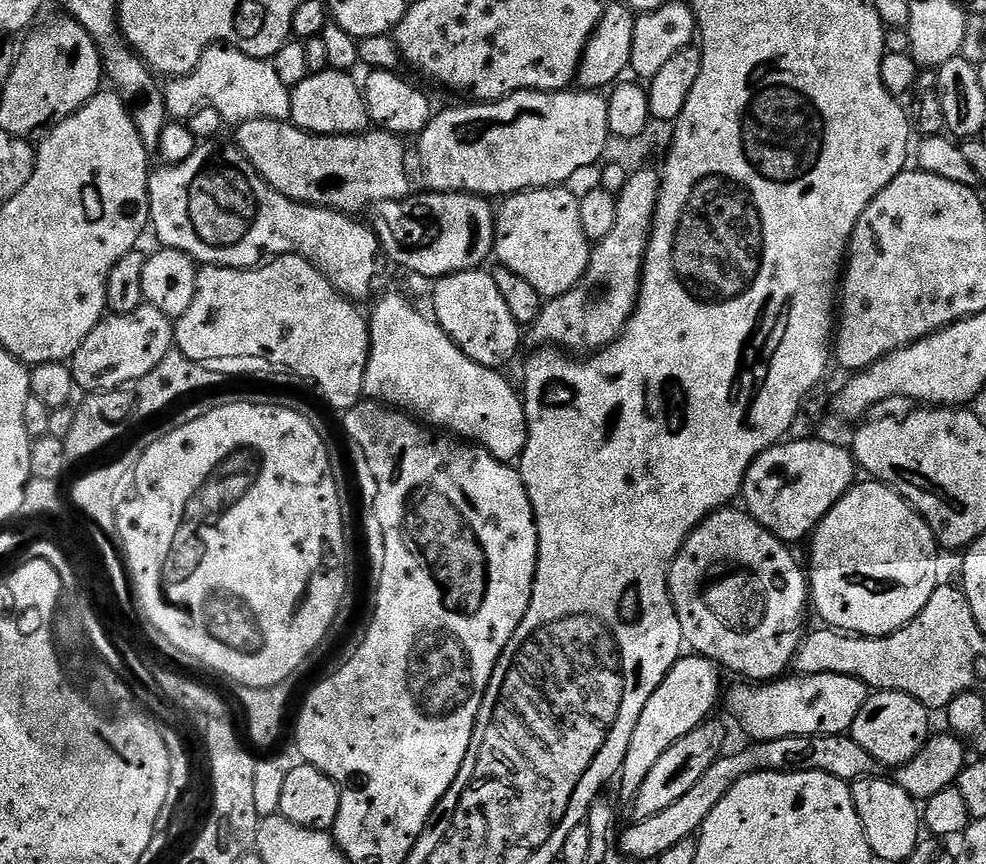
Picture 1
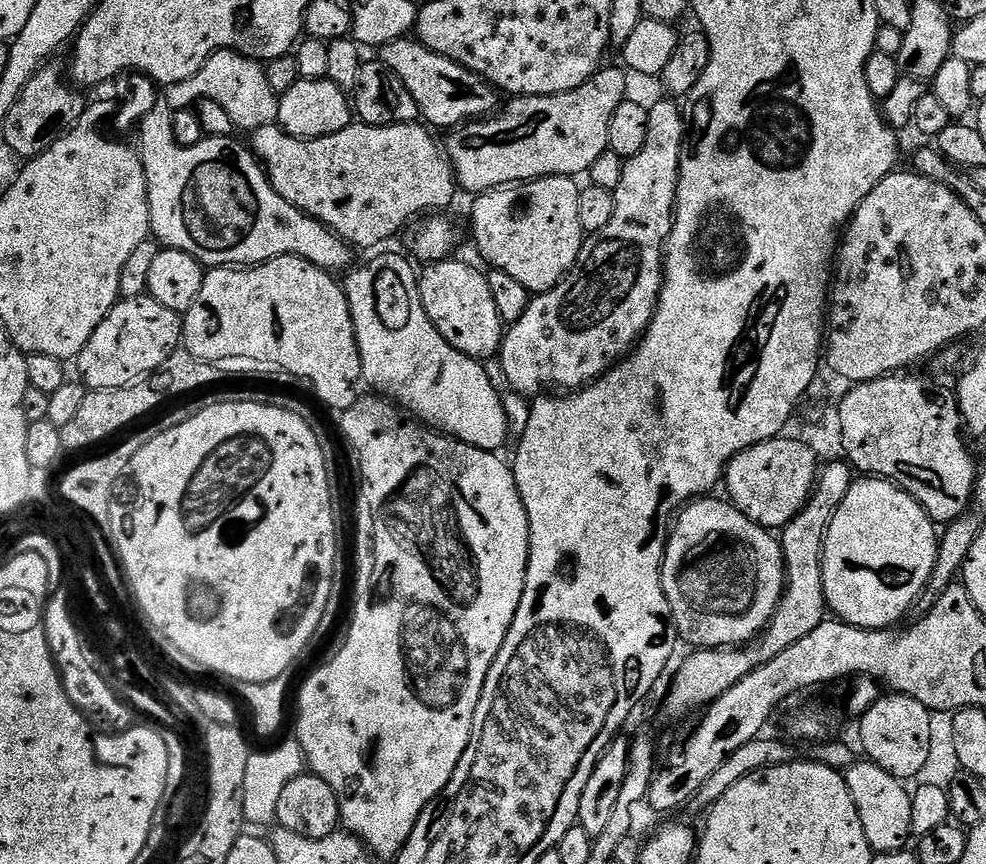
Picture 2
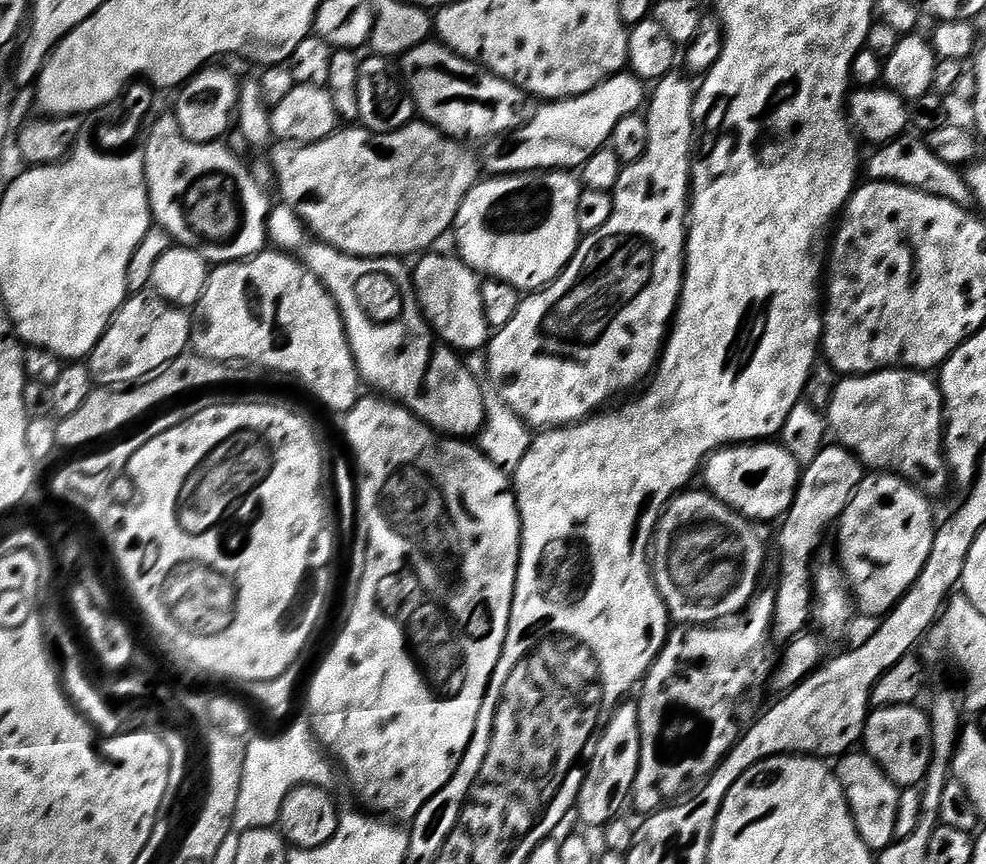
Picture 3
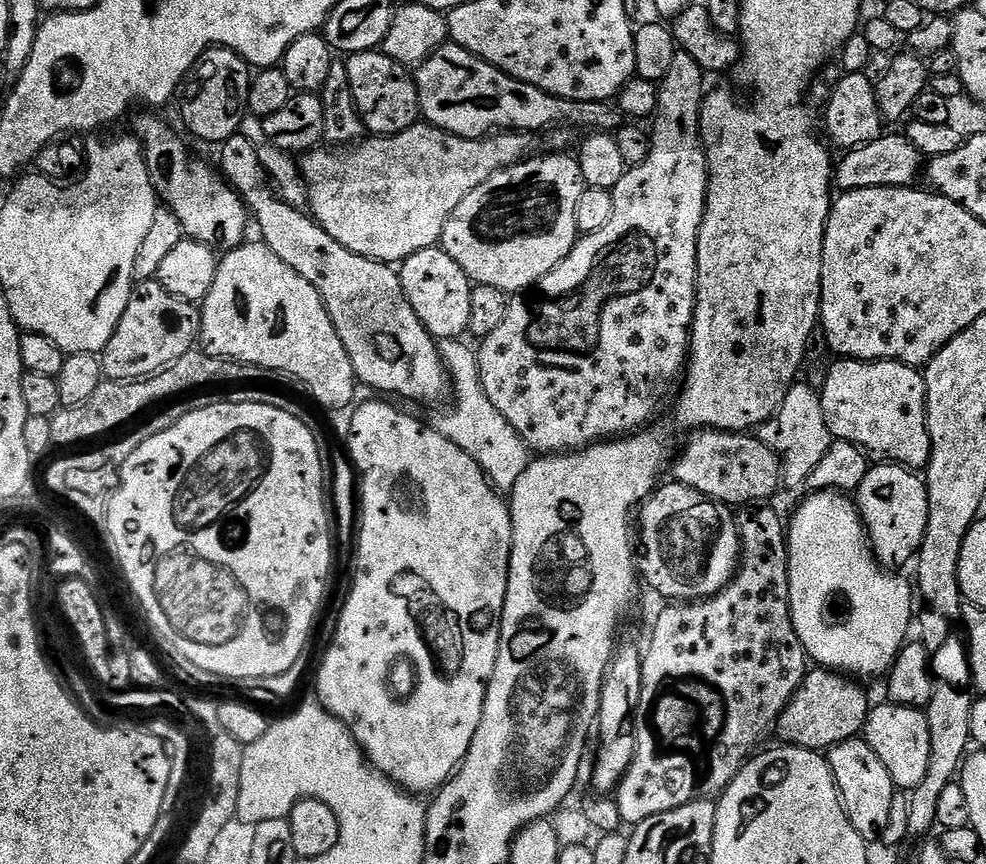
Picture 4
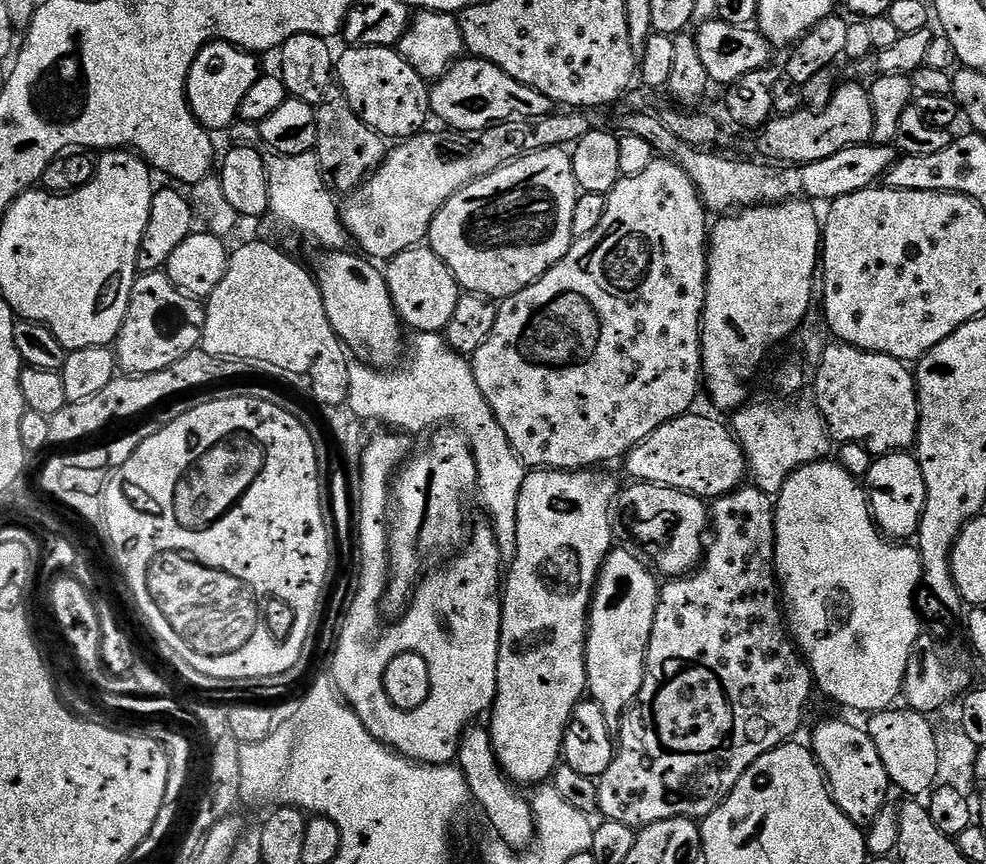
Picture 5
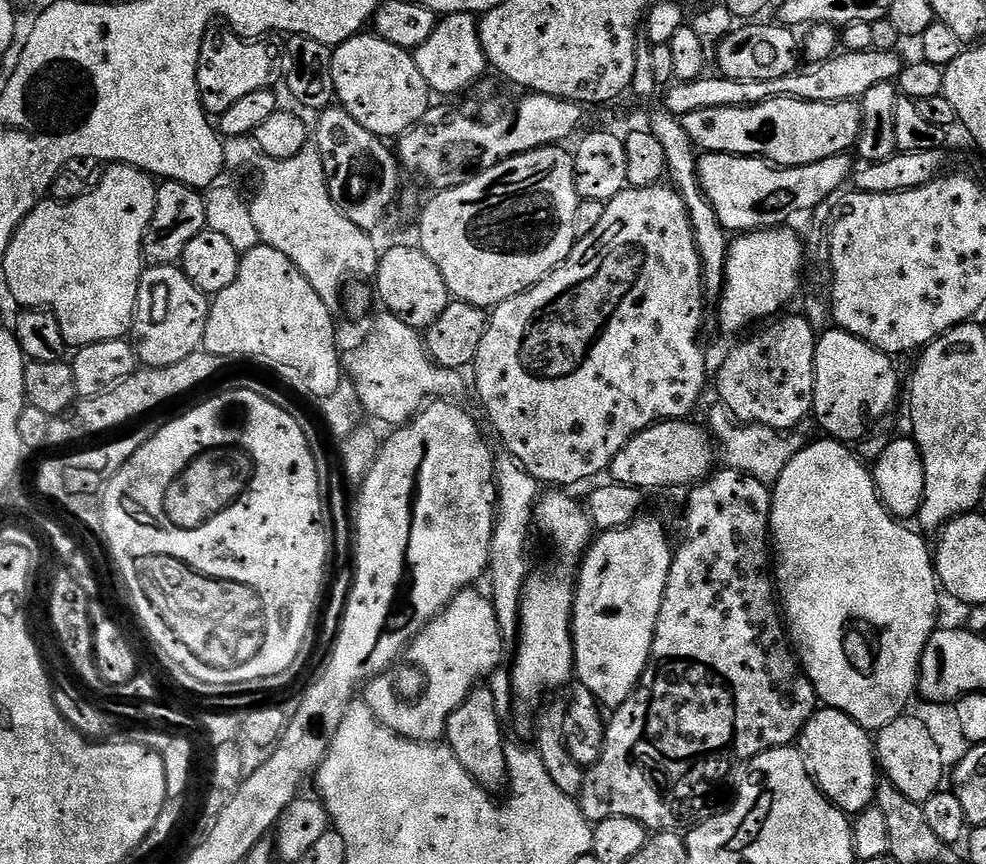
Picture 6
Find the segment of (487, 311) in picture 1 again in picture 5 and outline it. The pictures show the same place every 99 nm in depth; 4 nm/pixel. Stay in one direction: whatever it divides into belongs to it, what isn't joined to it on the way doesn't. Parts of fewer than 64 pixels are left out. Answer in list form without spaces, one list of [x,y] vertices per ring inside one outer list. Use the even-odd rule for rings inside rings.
[[[417,246],[398,254],[393,260],[387,261],[383,274],[396,313],[409,329],[412,327],[413,333],[443,333],[447,329],[454,312],[458,310],[462,289],[446,262],[442,262],[432,248]]]

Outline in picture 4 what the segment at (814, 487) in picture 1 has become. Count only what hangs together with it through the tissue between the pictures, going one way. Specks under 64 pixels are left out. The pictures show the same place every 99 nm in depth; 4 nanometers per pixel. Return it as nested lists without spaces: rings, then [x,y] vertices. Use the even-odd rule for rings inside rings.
[[[696,430],[691,433],[688,445],[680,452],[680,457],[675,457],[670,472],[673,472],[675,483],[684,484],[687,488],[693,488],[709,496],[712,500],[718,500],[721,504],[737,506],[752,506],[757,502],[768,502],[776,492],[777,486],[782,480],[781,465],[777,455],[767,447],[755,435],[742,432],[717,432],[715,430]]]

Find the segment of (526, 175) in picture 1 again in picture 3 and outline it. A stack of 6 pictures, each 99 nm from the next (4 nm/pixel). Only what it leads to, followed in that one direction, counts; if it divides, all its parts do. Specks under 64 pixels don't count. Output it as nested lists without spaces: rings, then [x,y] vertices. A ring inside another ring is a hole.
[[[625,70],[612,76],[606,82],[594,86],[581,96],[553,100],[541,103],[536,113],[529,115],[520,127],[504,136],[496,136],[492,140],[483,141],[479,149],[478,159],[485,173],[492,176],[516,176],[520,172],[550,172],[553,170],[580,170],[591,156],[598,154],[611,141],[614,126],[622,122],[622,118],[635,116],[645,107],[646,84],[639,76],[633,76],[631,71]]]

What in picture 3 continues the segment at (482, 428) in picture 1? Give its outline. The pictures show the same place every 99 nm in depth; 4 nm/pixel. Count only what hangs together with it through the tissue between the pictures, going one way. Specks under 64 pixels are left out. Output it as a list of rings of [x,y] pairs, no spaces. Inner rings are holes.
[[[287,206],[273,207],[268,216],[268,239],[279,251],[298,254],[300,263],[306,265],[332,295],[344,319],[344,329],[356,359],[356,368],[360,371],[360,379],[367,387],[368,384],[372,387],[369,389],[410,409],[422,423],[428,424],[445,436],[479,437],[480,430],[484,427],[484,388],[478,377],[469,370],[467,363],[428,325],[424,311],[416,301],[412,272],[404,269],[403,259],[345,256],[334,246],[310,238],[304,219],[293,208]]]

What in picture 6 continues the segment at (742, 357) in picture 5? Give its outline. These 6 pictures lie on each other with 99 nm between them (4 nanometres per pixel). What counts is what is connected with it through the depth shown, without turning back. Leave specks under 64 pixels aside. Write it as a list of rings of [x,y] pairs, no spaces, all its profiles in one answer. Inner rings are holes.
[[[781,226],[766,228],[763,232],[746,232],[729,243],[724,289],[718,301],[722,331],[740,332],[755,320],[779,317],[795,296],[797,299],[805,267],[804,240],[788,230]]]

